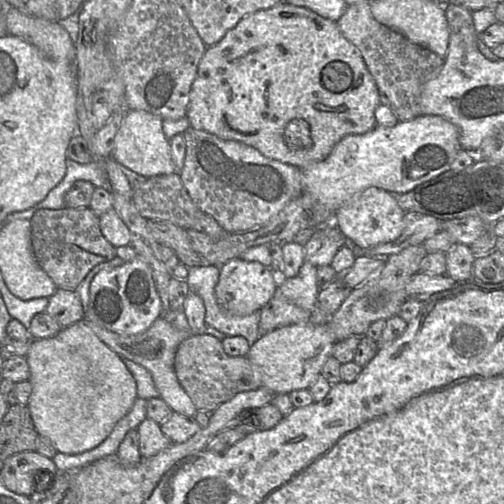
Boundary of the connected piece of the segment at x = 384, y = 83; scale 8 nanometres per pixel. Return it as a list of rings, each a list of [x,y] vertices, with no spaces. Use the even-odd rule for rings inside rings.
[[[370,2],[347,5],[345,12],[335,23],[343,36],[360,51],[376,82],[380,103],[391,109],[398,122],[421,116],[422,87],[438,73],[444,64],[444,58],[376,21],[371,13]]]

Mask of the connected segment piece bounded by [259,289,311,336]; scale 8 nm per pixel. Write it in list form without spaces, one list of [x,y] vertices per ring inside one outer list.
[[[277,289],[273,297],[260,309],[260,336],[284,326],[307,323],[310,315],[311,312],[288,300]]]

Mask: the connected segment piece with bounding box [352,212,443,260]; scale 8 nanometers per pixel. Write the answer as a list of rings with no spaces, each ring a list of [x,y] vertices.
[[[407,212],[404,216],[404,229],[396,240],[367,249],[352,247],[356,256],[364,255],[373,259],[386,260],[389,256],[409,246],[422,244],[424,240],[434,236],[441,230],[442,221],[419,212]]]

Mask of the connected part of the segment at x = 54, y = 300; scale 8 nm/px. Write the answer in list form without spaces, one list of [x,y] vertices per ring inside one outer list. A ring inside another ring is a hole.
[[[57,289],[49,297],[45,313],[63,328],[84,319],[84,307],[75,290]]]

